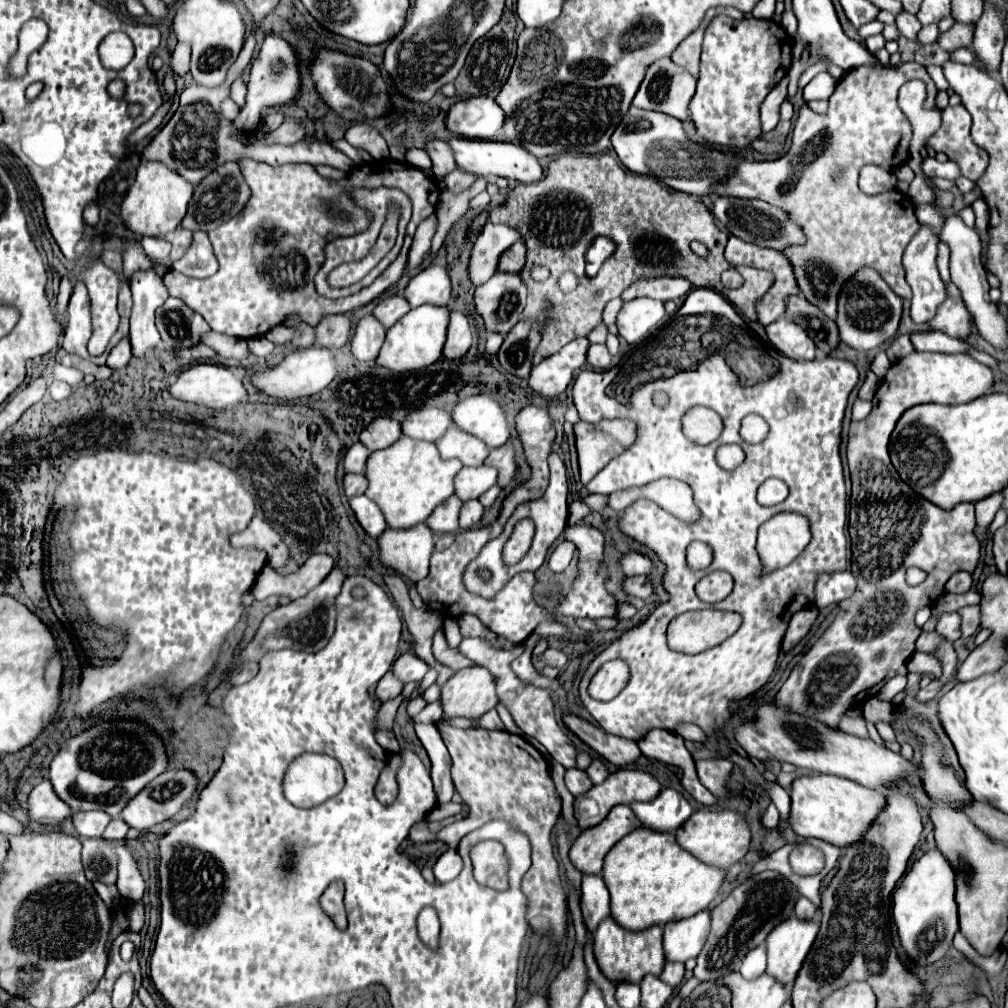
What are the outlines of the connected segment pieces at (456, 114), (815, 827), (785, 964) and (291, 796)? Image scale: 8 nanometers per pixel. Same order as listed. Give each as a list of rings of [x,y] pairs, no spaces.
[[[488,96],[468,98],[450,108],[446,126],[464,138],[490,140],[504,126],[504,110]]]
[[[818,774],[818,776],[798,776],[790,788],[792,810],[790,810],[790,826],[798,836],[804,838],[820,838],[834,846],[848,846],[864,834],[864,830],[872,824],[876,814],[884,808],[884,794],[858,782],[850,782],[848,778]]]
[[[796,916],[780,922],[780,926],[776,926],[776,930],[772,930],[766,938],[766,972],[776,976],[786,986],[792,986],[810,946],[814,944],[818,928],[818,920],[800,920]]]
[[[300,754],[284,774],[284,796],[298,808],[314,808],[344,786],[342,766],[324,754]]]

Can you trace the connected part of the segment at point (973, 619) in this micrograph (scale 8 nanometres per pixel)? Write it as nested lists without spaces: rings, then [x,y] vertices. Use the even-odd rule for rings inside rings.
[[[980,606],[960,608],[958,614],[962,616],[962,638],[974,636],[980,630]]]

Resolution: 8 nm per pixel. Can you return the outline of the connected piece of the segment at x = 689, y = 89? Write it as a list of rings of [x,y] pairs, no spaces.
[[[662,58],[648,68],[632,104],[642,110],[664,112],[684,122],[690,118],[688,104],[694,90],[696,78],[692,78],[682,66],[676,66],[670,58]]]

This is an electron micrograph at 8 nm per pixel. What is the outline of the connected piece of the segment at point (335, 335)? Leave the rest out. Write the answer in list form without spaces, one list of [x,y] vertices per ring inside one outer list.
[[[330,314],[316,326],[316,342],[326,348],[340,348],[350,340],[352,326],[350,314]]]

